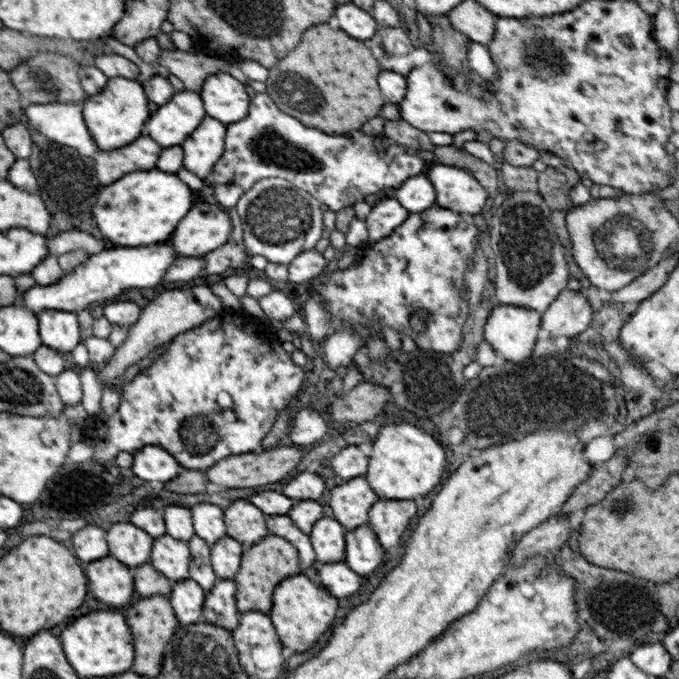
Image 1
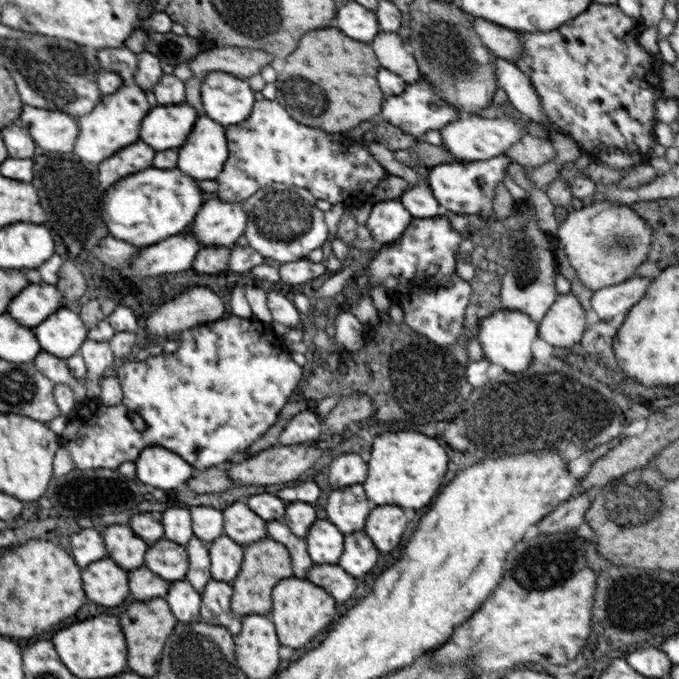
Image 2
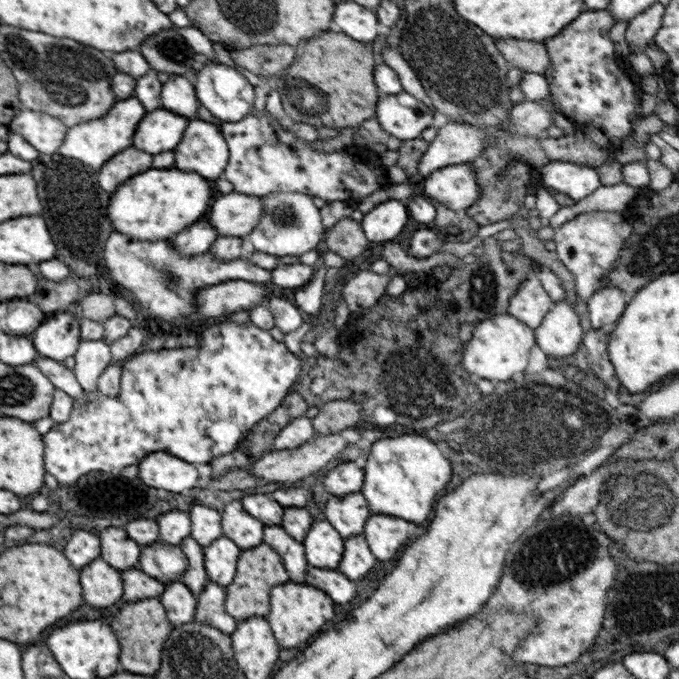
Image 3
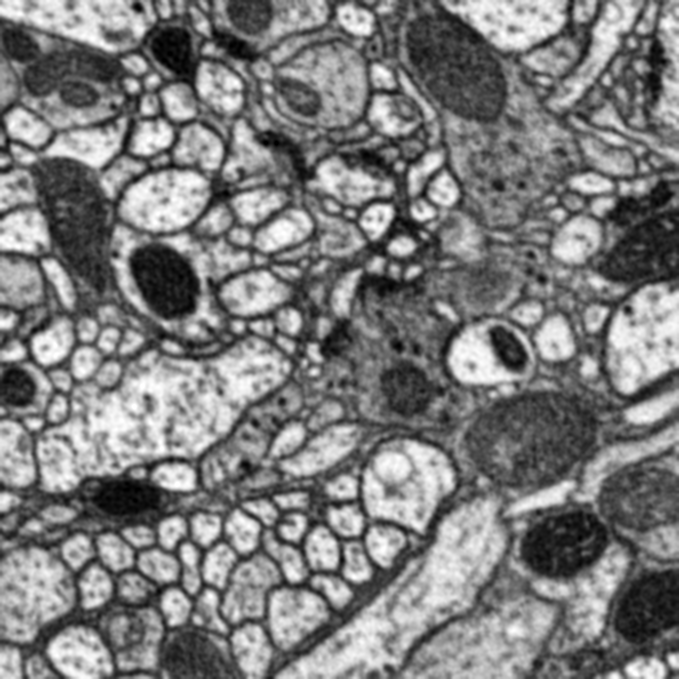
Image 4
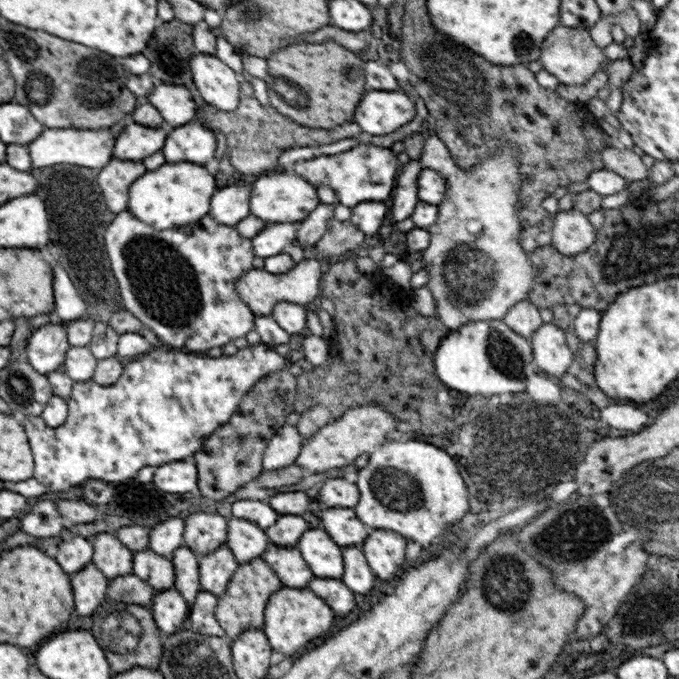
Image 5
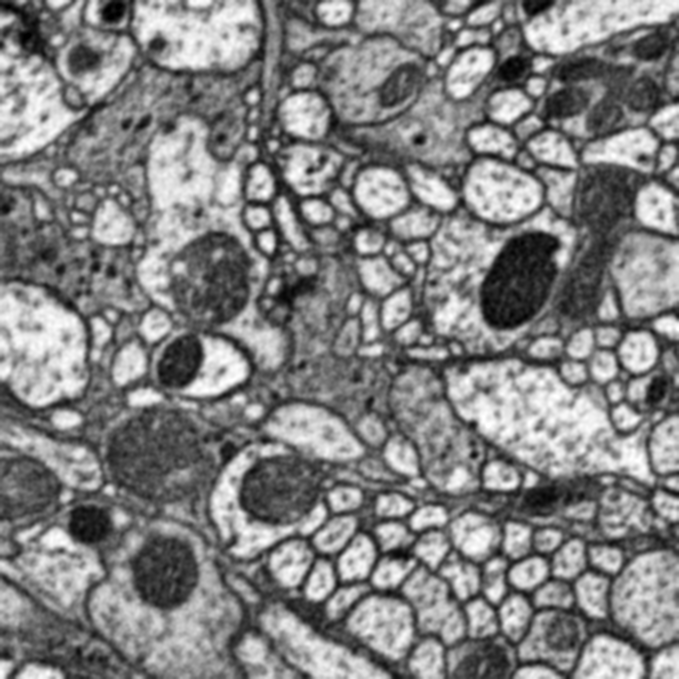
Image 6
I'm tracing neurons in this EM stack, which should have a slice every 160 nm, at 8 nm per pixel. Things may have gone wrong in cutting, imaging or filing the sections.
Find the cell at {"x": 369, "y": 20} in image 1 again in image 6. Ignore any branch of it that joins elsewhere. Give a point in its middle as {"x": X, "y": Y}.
{"x": 338, "y": 11}

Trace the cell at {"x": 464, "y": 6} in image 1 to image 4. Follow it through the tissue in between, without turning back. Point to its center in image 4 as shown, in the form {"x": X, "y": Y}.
{"x": 558, "y": 58}

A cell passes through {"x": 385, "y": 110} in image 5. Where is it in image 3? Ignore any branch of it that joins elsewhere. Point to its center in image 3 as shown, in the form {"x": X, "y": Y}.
{"x": 404, "y": 116}

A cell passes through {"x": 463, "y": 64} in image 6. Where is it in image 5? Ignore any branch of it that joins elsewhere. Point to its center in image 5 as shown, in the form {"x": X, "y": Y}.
{"x": 219, "y": 85}

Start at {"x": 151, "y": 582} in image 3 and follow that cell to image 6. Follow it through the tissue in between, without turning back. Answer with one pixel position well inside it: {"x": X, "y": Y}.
{"x": 552, "y": 595}

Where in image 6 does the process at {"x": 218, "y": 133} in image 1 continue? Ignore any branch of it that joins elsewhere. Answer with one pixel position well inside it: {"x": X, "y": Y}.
{"x": 486, "y": 139}

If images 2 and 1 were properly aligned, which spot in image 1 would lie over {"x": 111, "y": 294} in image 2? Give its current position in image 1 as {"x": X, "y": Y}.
{"x": 111, "y": 294}

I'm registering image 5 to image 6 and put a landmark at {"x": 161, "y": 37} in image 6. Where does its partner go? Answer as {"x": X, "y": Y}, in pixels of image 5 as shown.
{"x": 517, "y": 37}

